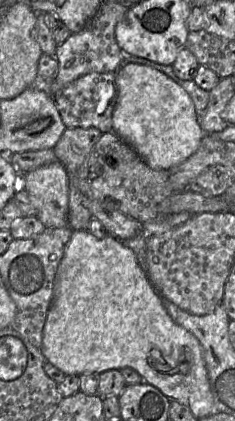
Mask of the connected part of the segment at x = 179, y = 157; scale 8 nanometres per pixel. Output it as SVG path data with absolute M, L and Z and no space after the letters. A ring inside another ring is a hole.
M128 63L116 72L117 103L113 111L113 132L128 143L151 168L169 170L186 161L205 136L190 95L170 77L151 67Z

